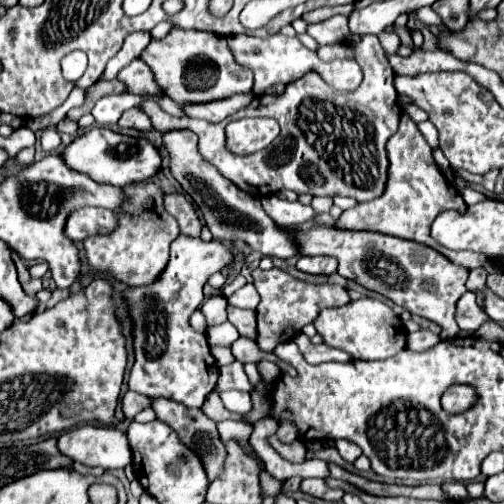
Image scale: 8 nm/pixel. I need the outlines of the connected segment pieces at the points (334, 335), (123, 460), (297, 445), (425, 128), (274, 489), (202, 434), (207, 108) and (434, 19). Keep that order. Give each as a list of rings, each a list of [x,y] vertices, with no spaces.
[[[360,298],[342,308],[324,308],[314,320],[314,326],[328,346],[342,348],[358,360],[384,360],[406,348],[406,330],[400,318],[388,304],[376,298]]]
[[[92,426],[64,432],[58,438],[58,450],[84,466],[102,466],[104,470],[126,468],[132,464],[132,452],[124,432],[112,426]]]
[[[276,436],[270,438],[270,444],[278,450],[278,454],[290,462],[304,462],[306,460],[306,446],[300,440],[294,440],[292,444],[278,442]]]
[[[424,120],[424,122],[418,122],[418,130],[422,132],[422,136],[428,140],[428,144],[434,148],[434,146],[438,146],[438,132],[436,132],[436,128],[428,122],[428,120]]]
[[[262,474],[262,492],[265,498],[278,494],[278,480],[270,474]]]
[[[156,398],[152,402],[152,408],[154,408],[158,420],[168,424],[170,428],[174,428],[174,432],[178,434],[178,438],[186,446],[190,446],[194,452],[200,452],[200,460],[202,460],[202,466],[206,470],[206,476],[210,482],[214,482],[224,472],[224,460],[226,460],[226,446],[220,440],[216,422],[210,420],[200,408],[186,408],[184,404],[178,404],[178,402],[168,400],[168,398]]]
[[[236,94],[236,96],[224,98],[224,100],[214,100],[214,102],[206,102],[206,104],[184,104],[184,110],[192,118],[220,122],[226,116],[232,116],[240,108],[248,106],[252,102],[252,98],[254,98],[252,94]]]
[[[425,6],[418,9],[415,14],[417,17],[426,25],[441,25],[442,20],[437,14],[432,10],[430,6]]]

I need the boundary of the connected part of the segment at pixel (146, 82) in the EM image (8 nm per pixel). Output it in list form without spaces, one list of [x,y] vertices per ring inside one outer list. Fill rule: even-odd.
[[[136,58],[126,68],[118,72],[118,80],[126,84],[126,92],[138,94],[138,96],[160,96],[164,94],[162,88],[158,88],[158,82],[154,80],[154,74],[150,68],[146,68],[146,62]]]

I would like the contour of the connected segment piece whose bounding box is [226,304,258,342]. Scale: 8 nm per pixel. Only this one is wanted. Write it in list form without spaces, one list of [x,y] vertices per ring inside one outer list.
[[[228,304],[226,312],[228,312],[228,320],[236,326],[240,336],[256,342],[256,338],[258,338],[258,332],[256,332],[256,312],[254,310],[236,308],[232,304]]]

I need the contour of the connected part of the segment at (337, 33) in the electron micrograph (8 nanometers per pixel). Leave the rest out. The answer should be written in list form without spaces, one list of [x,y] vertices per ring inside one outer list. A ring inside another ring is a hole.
[[[332,16],[324,22],[310,24],[308,34],[320,44],[334,44],[334,42],[344,42],[348,38],[348,18],[346,16]]]

